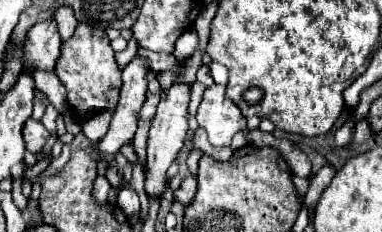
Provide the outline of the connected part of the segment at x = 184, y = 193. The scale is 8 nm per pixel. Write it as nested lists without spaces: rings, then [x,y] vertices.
[[[189,175],[189,177],[183,179],[181,187],[179,187],[177,191],[173,191],[173,195],[175,195],[175,199],[177,199],[181,205],[189,205],[189,199],[195,197],[195,191],[197,191],[197,181],[195,181],[193,175]]]

